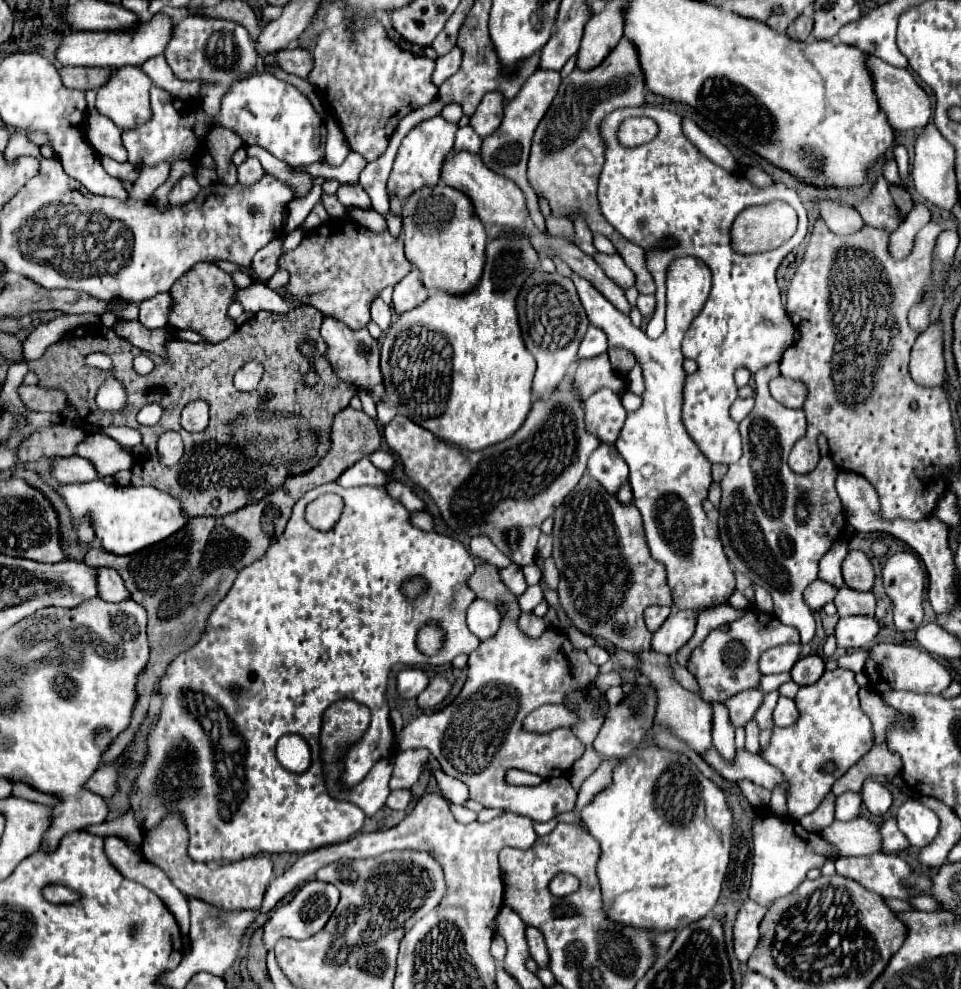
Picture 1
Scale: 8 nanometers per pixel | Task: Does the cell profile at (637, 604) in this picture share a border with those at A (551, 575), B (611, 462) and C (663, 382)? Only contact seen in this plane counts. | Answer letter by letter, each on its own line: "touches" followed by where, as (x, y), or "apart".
A: touches (557, 570)
B: touches (600, 485)
C: touches (650, 554)

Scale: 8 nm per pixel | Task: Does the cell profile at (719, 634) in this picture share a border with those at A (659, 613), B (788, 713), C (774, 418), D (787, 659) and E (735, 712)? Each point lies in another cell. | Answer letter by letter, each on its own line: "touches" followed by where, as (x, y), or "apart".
A: apart
B: apart
C: touches (789, 626)
D: touches (770, 648)
E: touches (738, 692)

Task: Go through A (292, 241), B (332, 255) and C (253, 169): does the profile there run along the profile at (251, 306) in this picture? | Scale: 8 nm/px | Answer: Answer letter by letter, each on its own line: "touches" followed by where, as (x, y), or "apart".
A: apart
B: touches (290, 298)
C: apart

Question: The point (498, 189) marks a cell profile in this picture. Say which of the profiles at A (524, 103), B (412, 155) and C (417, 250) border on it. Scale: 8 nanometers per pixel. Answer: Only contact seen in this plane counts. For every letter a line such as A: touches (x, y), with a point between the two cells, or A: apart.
A: touches (507, 178)
B: touches (443, 165)
C: touches (469, 200)

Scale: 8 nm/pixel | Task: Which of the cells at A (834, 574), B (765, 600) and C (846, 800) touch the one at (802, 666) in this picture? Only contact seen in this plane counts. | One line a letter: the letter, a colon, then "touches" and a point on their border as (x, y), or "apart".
A: apart
B: apart
C: apart

